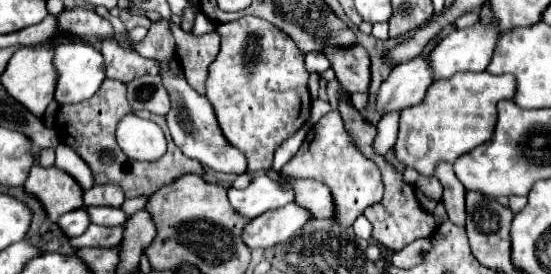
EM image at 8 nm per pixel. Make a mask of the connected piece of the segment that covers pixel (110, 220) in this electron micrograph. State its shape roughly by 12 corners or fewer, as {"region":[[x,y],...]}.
{"region":[[90,206],[92,224],[120,226],[128,214],[118,206]]}

